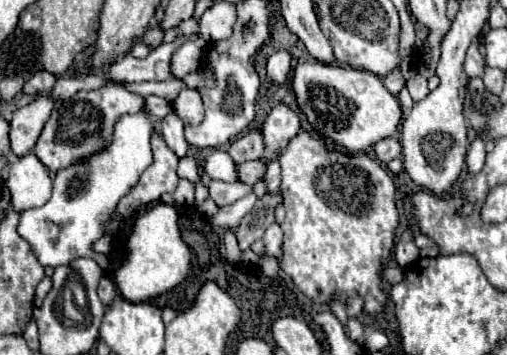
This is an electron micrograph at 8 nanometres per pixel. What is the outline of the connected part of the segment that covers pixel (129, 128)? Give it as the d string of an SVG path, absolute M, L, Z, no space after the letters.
M149 95L145 99L145 105L149 107L149 113L137 113L137 115L125 115L117 121L115 125L115 135L113 135L113 145L109 145L109 149L105 149L103 153L97 153L97 157L89 157L89 161L85 163L75 163L69 169L61 169L61 173L55 175L55 179L59 179L57 185L53 185L53 195L51 199L43 205L43 207L35 207L35 209L27 209L21 213L19 219L19 227L17 233L31 243L37 259L41 261L41 265L51 265L51 267L59 267L59 265L67 265L77 257L91 257L103 270L108 270L111 262L107 256L98 254L92 249L93 243L103 235L103 221L111 219L111 211L117 207L117 201L137 183L139 175L151 165L153 155L151 155L151 133L153 127L161 123L161 119L169 113L171 105L157 95Z

